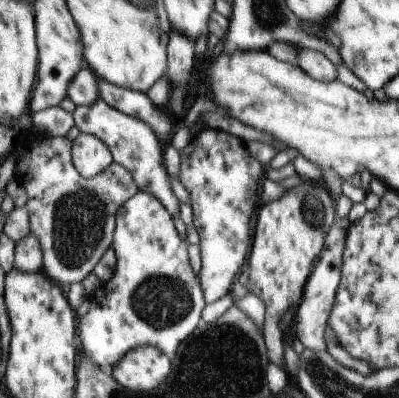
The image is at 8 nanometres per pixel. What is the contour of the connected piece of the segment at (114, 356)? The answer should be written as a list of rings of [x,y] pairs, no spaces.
[[[138,190],[117,209],[110,246],[115,257],[114,273],[107,282],[101,281],[88,298],[89,311],[77,318],[76,325],[77,346],[97,367],[110,371],[127,351],[138,346],[155,347],[158,353],[173,358],[178,346],[195,330],[205,303],[198,278],[189,265],[185,242],[179,239],[171,215],[145,190]]]

